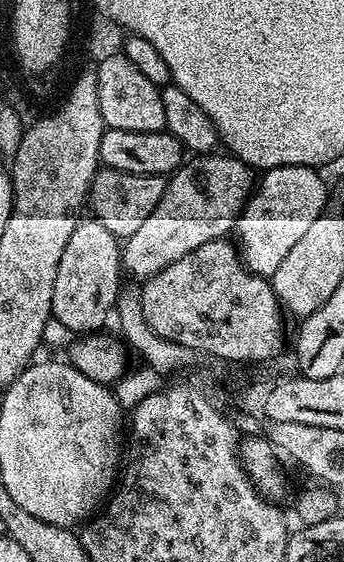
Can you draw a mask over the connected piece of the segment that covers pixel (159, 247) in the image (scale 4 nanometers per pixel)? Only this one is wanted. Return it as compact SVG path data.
M219 154L201 155L184 162L168 178L165 195L153 214L122 242L121 261L131 268L133 276L146 279L157 275L169 263L177 263L177 259L197 251L197 247L226 238L232 232L255 179L251 167L238 157Z

